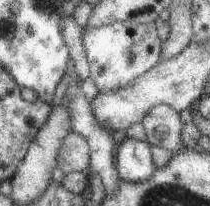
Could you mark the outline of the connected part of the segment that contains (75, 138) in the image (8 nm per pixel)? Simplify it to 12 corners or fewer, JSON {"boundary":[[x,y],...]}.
{"boundary":[[77,132],[62,139],[57,167],[87,172],[89,147]]}

